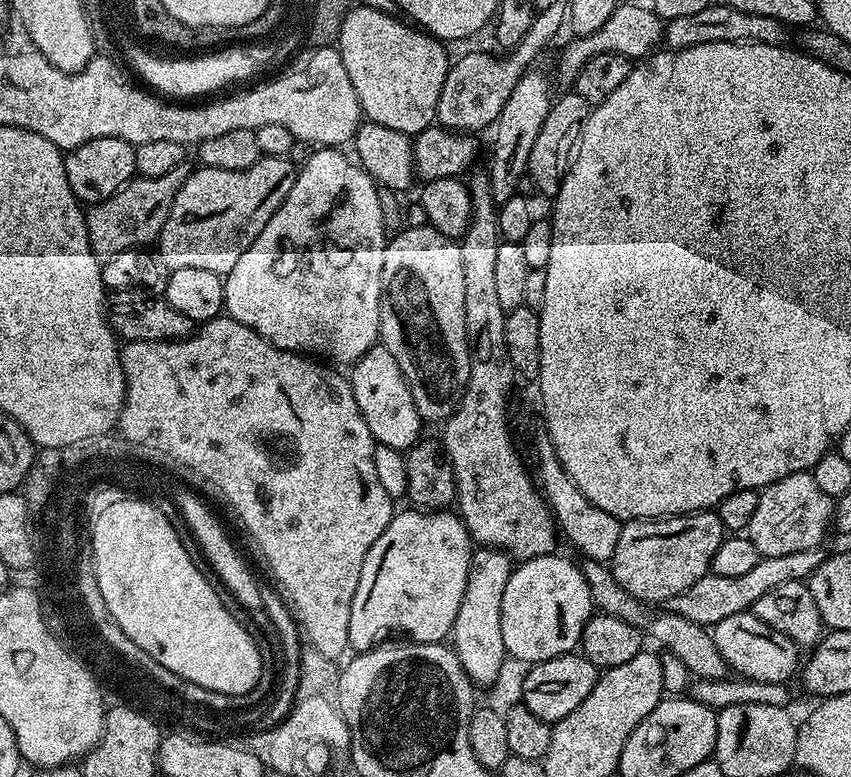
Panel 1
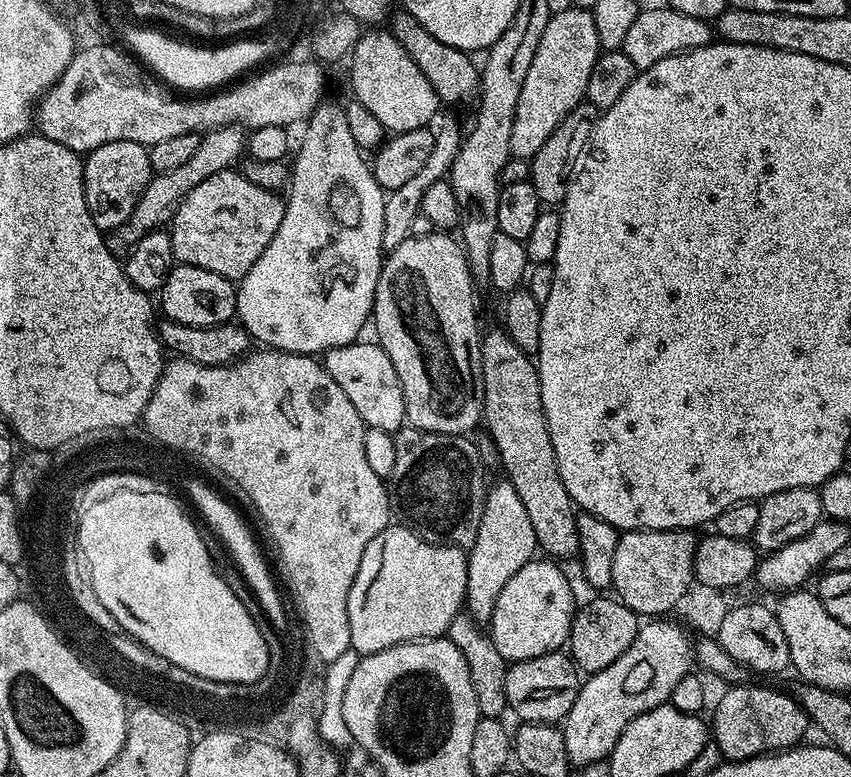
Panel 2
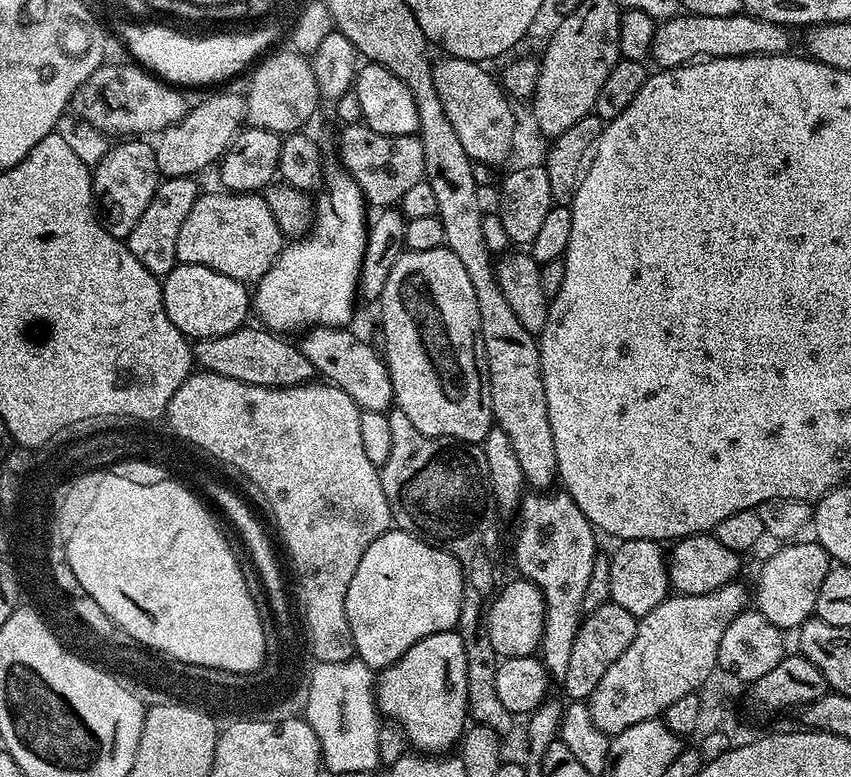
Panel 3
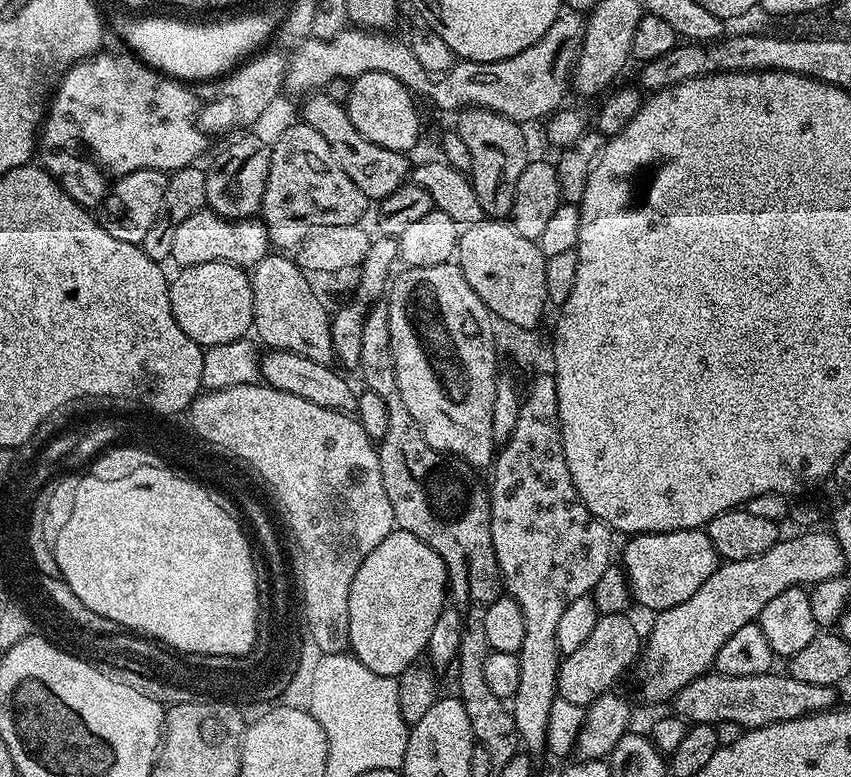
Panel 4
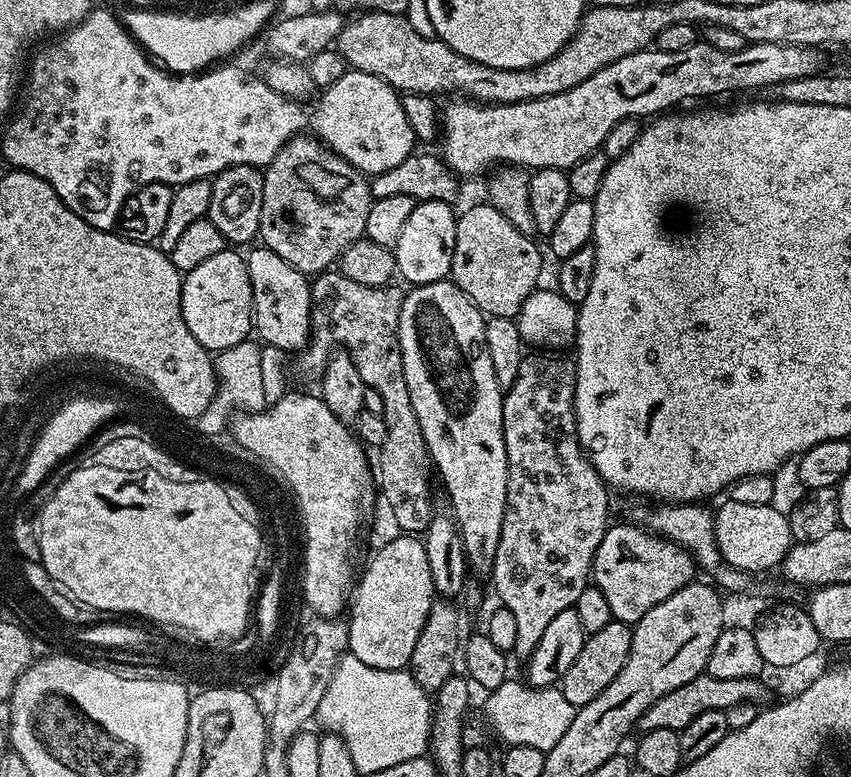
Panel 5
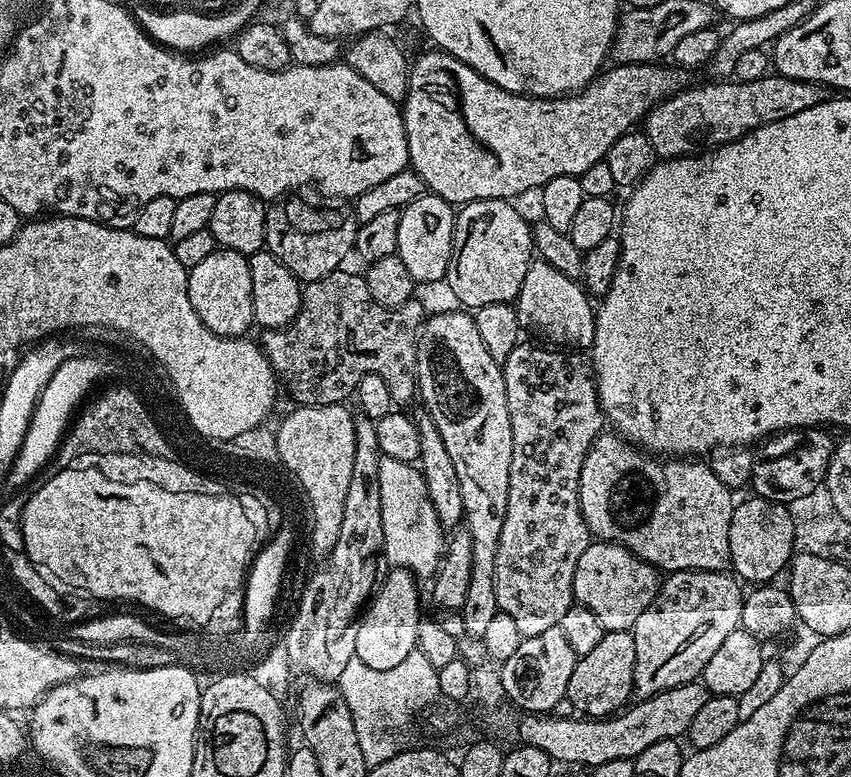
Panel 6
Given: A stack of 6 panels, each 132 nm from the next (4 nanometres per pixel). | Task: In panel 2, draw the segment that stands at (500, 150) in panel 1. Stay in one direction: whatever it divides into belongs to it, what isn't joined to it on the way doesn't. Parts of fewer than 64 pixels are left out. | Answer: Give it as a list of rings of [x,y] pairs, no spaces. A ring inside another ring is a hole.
[[[573,6],[551,14],[531,59],[526,82],[522,82],[522,94],[518,94],[518,106],[514,106],[514,122],[510,126],[510,150],[512,156],[531,161],[542,150],[542,142],[558,130],[562,118],[578,105],[585,103],[586,82],[590,82],[590,70],[601,54],[598,29],[587,7]]]

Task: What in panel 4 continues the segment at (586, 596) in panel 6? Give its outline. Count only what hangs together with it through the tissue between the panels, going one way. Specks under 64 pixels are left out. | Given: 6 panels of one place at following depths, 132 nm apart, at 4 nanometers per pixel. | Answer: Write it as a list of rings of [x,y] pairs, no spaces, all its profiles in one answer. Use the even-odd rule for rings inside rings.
[[[699,528],[642,532],[629,535],[627,540],[622,567],[632,589],[632,599],[637,605],[649,608],[652,614],[678,606],[686,602],[686,598],[694,598],[694,594],[698,594],[698,586],[702,586],[702,582],[706,582],[706,578],[710,578],[722,563],[707,531]]]

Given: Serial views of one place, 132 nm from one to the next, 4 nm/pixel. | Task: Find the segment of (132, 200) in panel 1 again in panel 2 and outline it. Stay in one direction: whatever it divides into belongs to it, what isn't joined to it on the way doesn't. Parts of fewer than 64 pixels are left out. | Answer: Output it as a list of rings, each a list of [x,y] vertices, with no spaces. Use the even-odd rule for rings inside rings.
[[[228,124],[224,128],[216,128],[213,132],[203,133],[200,136],[198,150],[194,150],[194,155],[184,165],[178,166],[178,170],[166,170],[153,175],[146,190],[142,190],[128,219],[107,237],[108,249],[117,254],[127,253],[128,249],[138,242],[138,238],[142,238],[148,232],[163,229],[171,221],[172,215],[186,198],[186,194],[194,190],[194,186],[206,182],[206,178],[211,178],[213,174],[229,171],[235,165],[232,163],[236,159],[239,161],[245,152],[246,132],[239,124]]]

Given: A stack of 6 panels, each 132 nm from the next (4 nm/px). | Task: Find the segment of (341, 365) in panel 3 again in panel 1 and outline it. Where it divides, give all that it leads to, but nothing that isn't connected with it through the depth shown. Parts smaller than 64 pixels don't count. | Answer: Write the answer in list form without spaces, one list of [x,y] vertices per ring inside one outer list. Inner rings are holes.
[[[382,346],[366,350],[366,354],[362,354],[362,358],[351,365],[350,383],[354,390],[354,402],[358,402],[358,410],[366,426],[370,426],[370,434],[377,445],[385,444],[403,453],[416,445],[422,436],[422,421],[414,406],[408,380],[398,362],[394,362],[394,354],[390,354],[390,350]]]

